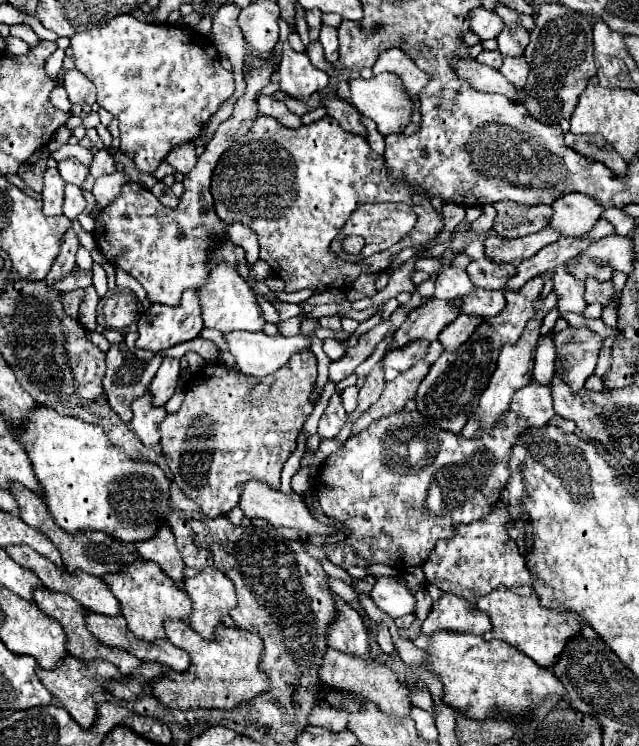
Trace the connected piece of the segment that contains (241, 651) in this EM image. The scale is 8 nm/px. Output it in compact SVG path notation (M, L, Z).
M172 621L168 623L168 639L176 647L184 649L192 665L186 673L176 673L168 669L164 679L152 683L154 697L170 709L234 709L244 701L250 701L270 689L268 675L260 669L260 659L264 643L258 635L236 627L218 627L216 639L202 639L188 623Z

